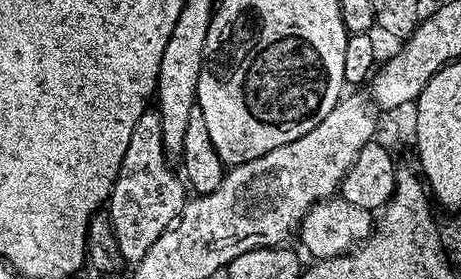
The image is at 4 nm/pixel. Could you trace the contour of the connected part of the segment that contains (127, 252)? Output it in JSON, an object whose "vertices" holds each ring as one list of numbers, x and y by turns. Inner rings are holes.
{"vertices":[[146,110,131,130,127,154,123,154,121,169,107,201,109,221,119,242,119,254,126,262,138,262,151,250,159,234,167,230,185,209,187,184,173,173,170,157,165,155,163,126,159,126,156,111]]}

